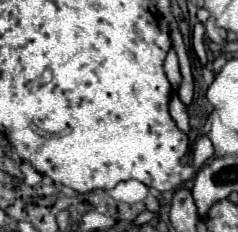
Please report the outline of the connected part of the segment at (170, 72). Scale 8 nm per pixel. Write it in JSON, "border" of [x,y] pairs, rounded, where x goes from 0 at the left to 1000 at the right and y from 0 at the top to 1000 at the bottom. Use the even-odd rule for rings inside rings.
{"border":[[[714,207],[706,241],[697,241],[697,259],[689,259],[689,302],[697,302],[697,328],[706,328],[714,362],[723,362],[723,379],[731,379],[731,388],[748,388],[748,371],[756,371],[756,345],[765,345],[765,336],[756,336],[748,241],[739,224],[731,224],[731,207]]]}

